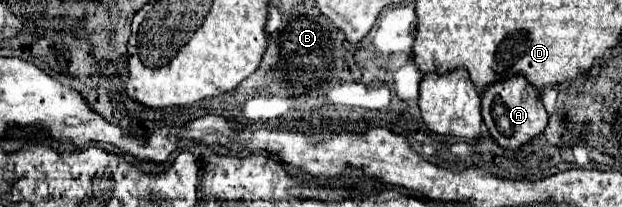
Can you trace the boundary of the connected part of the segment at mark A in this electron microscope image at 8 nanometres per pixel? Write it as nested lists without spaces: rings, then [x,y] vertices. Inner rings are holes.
[[[514,74],[502,82],[488,84],[482,90],[482,120],[488,126],[488,132],[504,148],[518,148],[536,134],[540,134],[548,124],[548,114],[542,100],[538,98],[536,86],[532,86],[526,76]]]

